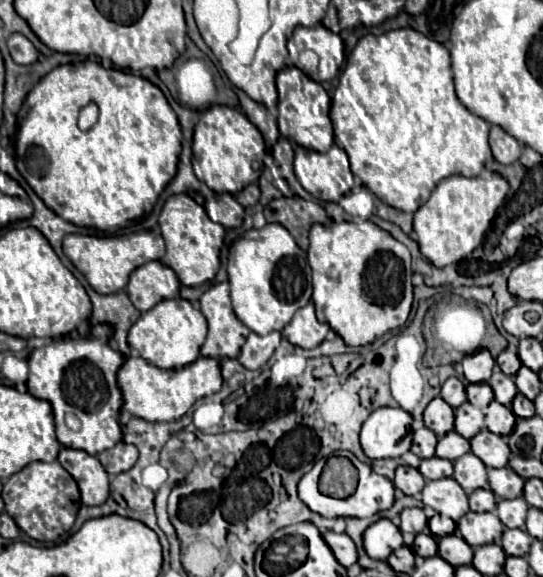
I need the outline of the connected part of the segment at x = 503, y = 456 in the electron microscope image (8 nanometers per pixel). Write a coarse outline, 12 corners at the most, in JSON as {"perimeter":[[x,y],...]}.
{"perimeter":[[489,430],[471,438],[487,468],[507,466],[509,446]]}

